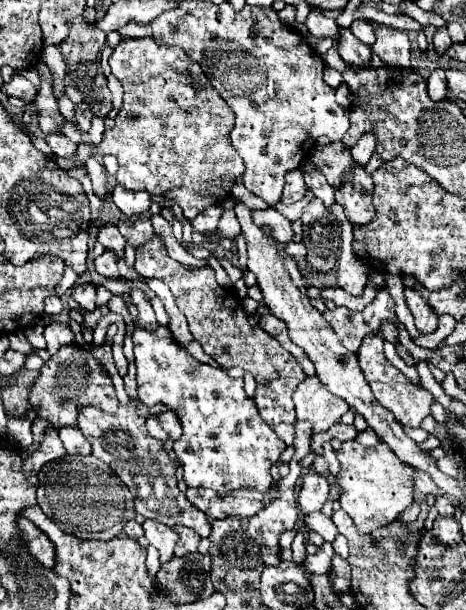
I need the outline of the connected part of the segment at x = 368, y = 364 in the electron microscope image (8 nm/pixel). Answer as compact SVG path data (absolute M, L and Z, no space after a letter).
M380 330L374 332L372 336L364 338L360 350L356 352L358 354L360 370L366 376L366 380L370 384L374 396L398 418L398 422L402 422L402 426L406 426L406 428L418 428L420 422L430 414L430 406L434 404L434 396L426 388L422 388L418 384L412 384L398 368L394 368L386 360L382 346L384 346L384 338L382 338Z

